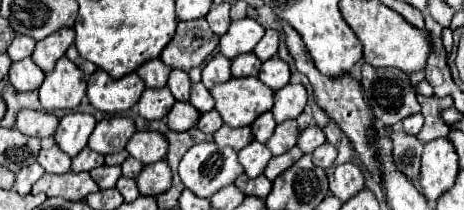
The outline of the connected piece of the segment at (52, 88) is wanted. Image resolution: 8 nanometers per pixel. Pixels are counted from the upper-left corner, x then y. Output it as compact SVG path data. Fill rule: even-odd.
M62 56L54 70L46 74L40 92L40 104L46 112L52 110L72 110L76 108L86 94L86 78L84 72Z

